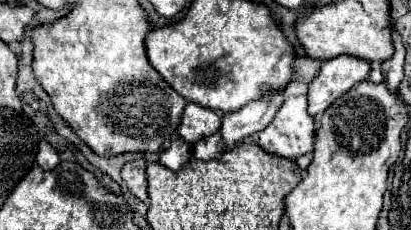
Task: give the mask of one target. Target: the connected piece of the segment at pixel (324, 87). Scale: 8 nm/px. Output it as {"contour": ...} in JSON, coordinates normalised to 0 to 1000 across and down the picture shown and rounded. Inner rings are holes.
{"contour":[[[820,243],[786,270],[776,330],[752,365],[752,496],[786,496],[869,357],[898,339],[903,278],[859,243]]]}

